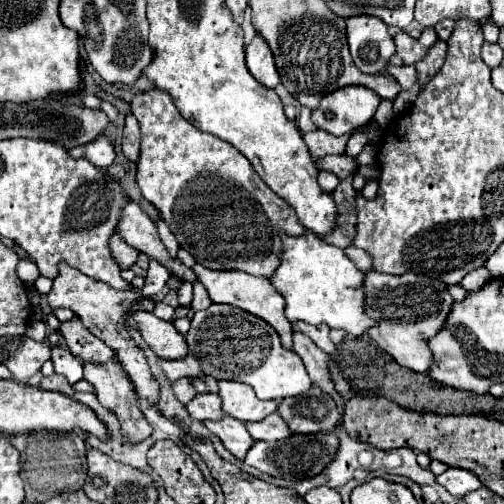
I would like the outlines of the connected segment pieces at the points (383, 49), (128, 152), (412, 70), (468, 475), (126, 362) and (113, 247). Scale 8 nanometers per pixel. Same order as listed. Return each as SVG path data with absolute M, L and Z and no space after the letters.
M347 18L347 42L353 62L365 74L383 74L395 54L395 42L379 18Z
M133 114L125 118L125 132L123 132L123 142L121 142L123 154L127 160L137 162L139 160L139 150L141 150L141 130L139 122Z
M389 66L389 74L395 76L401 90L409 90L409 88L413 88L417 84L415 82L417 80L417 68L415 66L399 66L399 68Z
M447 468L443 474L437 476L437 482L445 486L453 496L463 496L483 486L483 482L465 468Z
M150 259L147 276L145 278L145 286L137 292L119 292L119 290L113 290L109 288L105 282L101 280L93 280L85 274L81 274L79 270L71 268L69 264L65 262L59 262L59 274L53 278L53 288L51 292L47 294L49 298L49 306L51 308L69 308L73 310L79 320L87 326L89 332L93 332L97 338L101 338L103 342L107 342L115 352L117 352L117 360L121 362L123 370L129 374L131 382L135 384L135 390L141 398L145 398L151 406L155 406L157 402L157 382L151 378L151 372L149 372L149 366L147 366L147 360L143 356L143 352L135 346L135 342L131 340L129 332L127 332L127 312L129 312L129 306L131 302L139 300L139 296L147 296L147 298L153 298L163 286L165 282L169 280L169 270L155 262L154 259Z
M117 234L111 236L111 240L109 240L109 250L111 250L113 258L119 262L119 266L121 266L123 270L125 270L125 268L131 268L131 264L137 260L137 254L139 254L139 250L127 246L127 244L121 240L121 236L117 236Z

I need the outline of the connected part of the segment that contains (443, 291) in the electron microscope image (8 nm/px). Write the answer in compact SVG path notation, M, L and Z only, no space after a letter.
M369 270L365 272L363 294L365 314L377 322L377 326L369 328L367 334L385 352L389 352L397 364L415 372L427 372L431 362L427 338L433 336L437 328L441 328L441 322L445 322L445 314L449 314L449 306L453 304L453 298L447 292L447 284L425 276L391 276Z

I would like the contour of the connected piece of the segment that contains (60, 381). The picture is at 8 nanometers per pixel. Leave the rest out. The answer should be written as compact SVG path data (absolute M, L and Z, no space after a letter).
M51 374L51 376L43 378L39 386L41 386L43 390L53 390L53 392L63 392L63 394L67 394L67 396L73 396L73 394L75 394L73 386L71 386L69 382L65 382L65 378L61 378L61 374Z

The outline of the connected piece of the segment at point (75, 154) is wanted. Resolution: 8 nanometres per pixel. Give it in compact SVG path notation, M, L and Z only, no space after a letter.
M101 136L85 146L77 146L73 150L69 150L69 156L71 158L89 158L89 162L95 168L107 168L115 158L115 150L113 150L113 144L109 142L109 138Z

